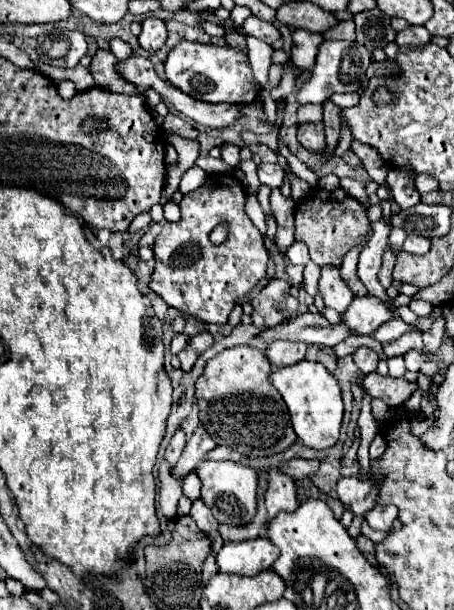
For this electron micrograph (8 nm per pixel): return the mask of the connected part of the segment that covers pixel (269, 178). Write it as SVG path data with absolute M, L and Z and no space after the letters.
M262 164L258 166L258 178L270 188L280 188L284 184L284 170L280 164Z

